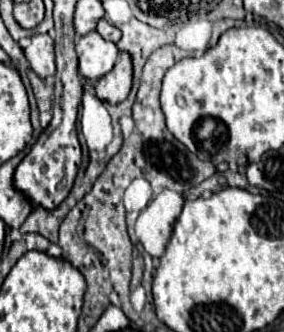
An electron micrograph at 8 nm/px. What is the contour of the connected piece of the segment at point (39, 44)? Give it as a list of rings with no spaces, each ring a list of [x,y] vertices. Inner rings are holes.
[[[34,34],[30,46],[24,50],[30,68],[40,76],[48,78],[56,72],[54,64],[54,40],[48,34]]]

